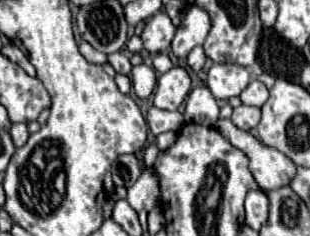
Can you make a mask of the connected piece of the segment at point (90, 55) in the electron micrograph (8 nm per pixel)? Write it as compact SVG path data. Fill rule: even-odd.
M81 42L81 44L79 44L79 50L81 50L81 54L85 56L85 60L91 62L91 64L103 66L103 64L107 62L107 56L105 56L105 54L99 54L93 46L87 46L87 42Z

